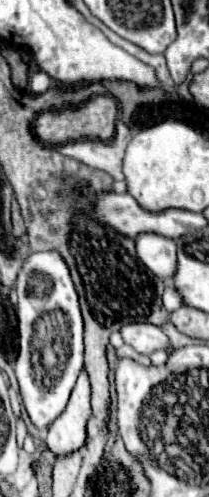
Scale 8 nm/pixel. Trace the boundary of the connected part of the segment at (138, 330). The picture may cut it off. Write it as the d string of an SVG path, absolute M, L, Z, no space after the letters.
M143 322L127 324L121 328L121 336L139 354L147 354L147 356L155 350L167 350L171 346L171 340L167 338L167 334L153 324L143 324Z

